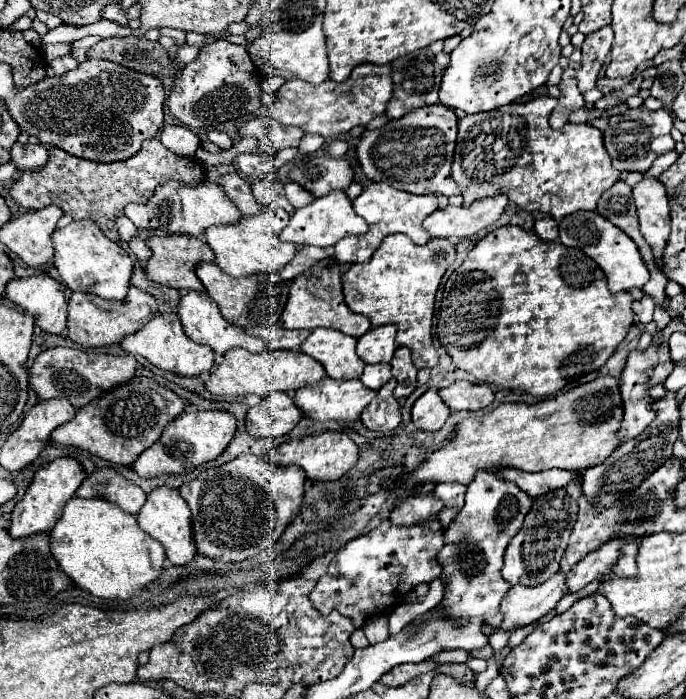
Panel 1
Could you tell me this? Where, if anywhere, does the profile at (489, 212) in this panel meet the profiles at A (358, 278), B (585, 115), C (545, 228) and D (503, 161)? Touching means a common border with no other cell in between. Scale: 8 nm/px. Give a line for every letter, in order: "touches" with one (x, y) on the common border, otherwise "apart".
A: touches (442, 236)
B: apart
C: apart
D: touches (488, 196)

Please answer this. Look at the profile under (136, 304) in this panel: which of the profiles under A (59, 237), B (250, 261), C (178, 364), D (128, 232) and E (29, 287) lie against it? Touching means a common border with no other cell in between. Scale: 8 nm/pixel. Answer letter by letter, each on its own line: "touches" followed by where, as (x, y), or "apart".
A: touches (101, 296)
B: apart
C: touches (138, 328)
D: apart
E: touches (66, 317)

